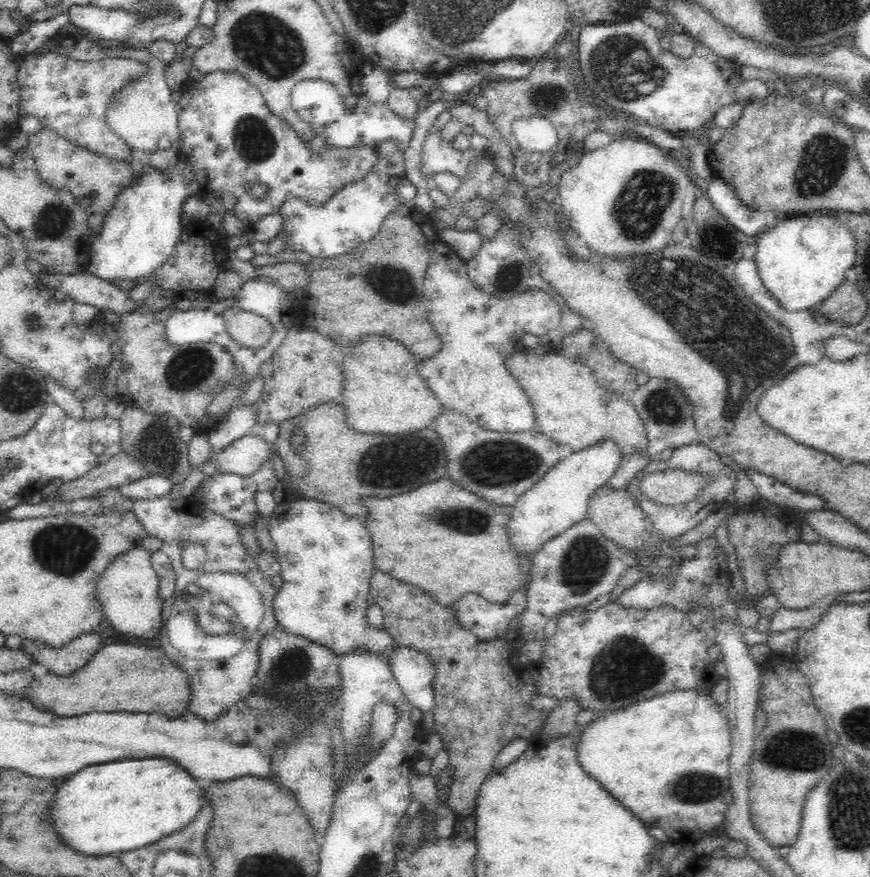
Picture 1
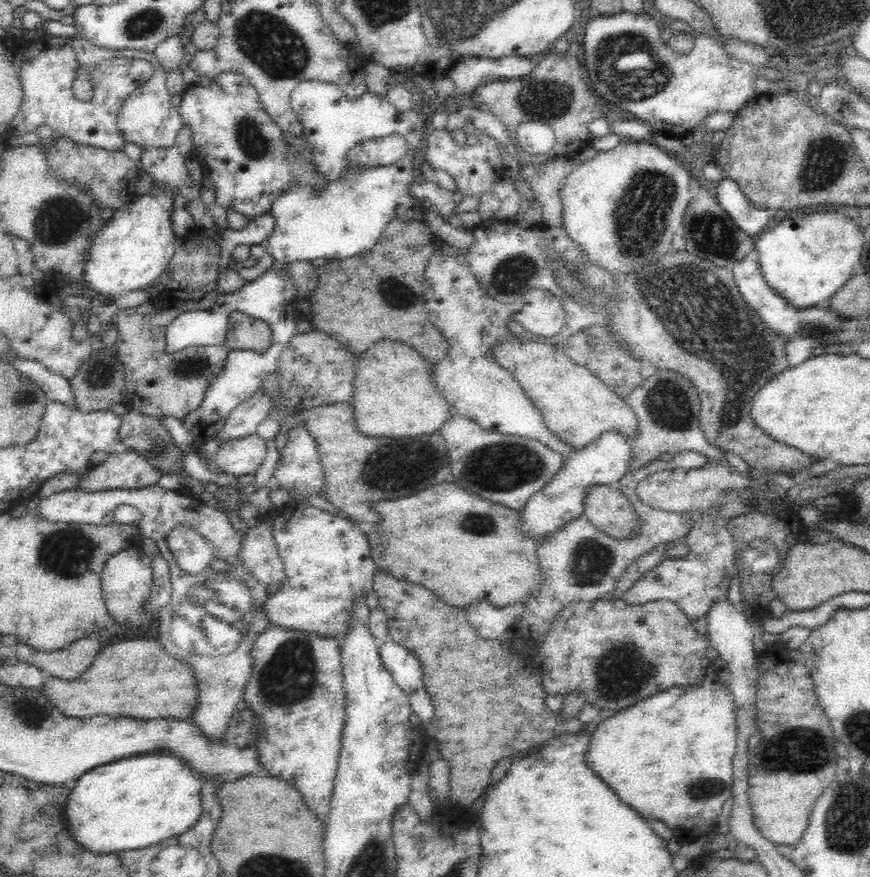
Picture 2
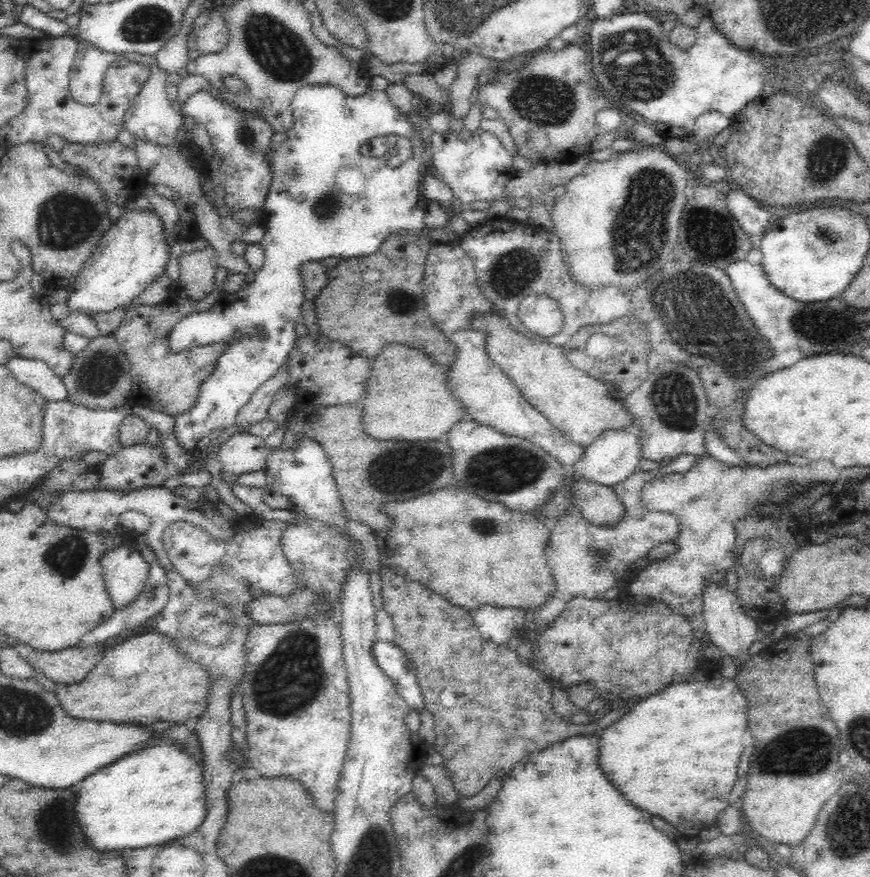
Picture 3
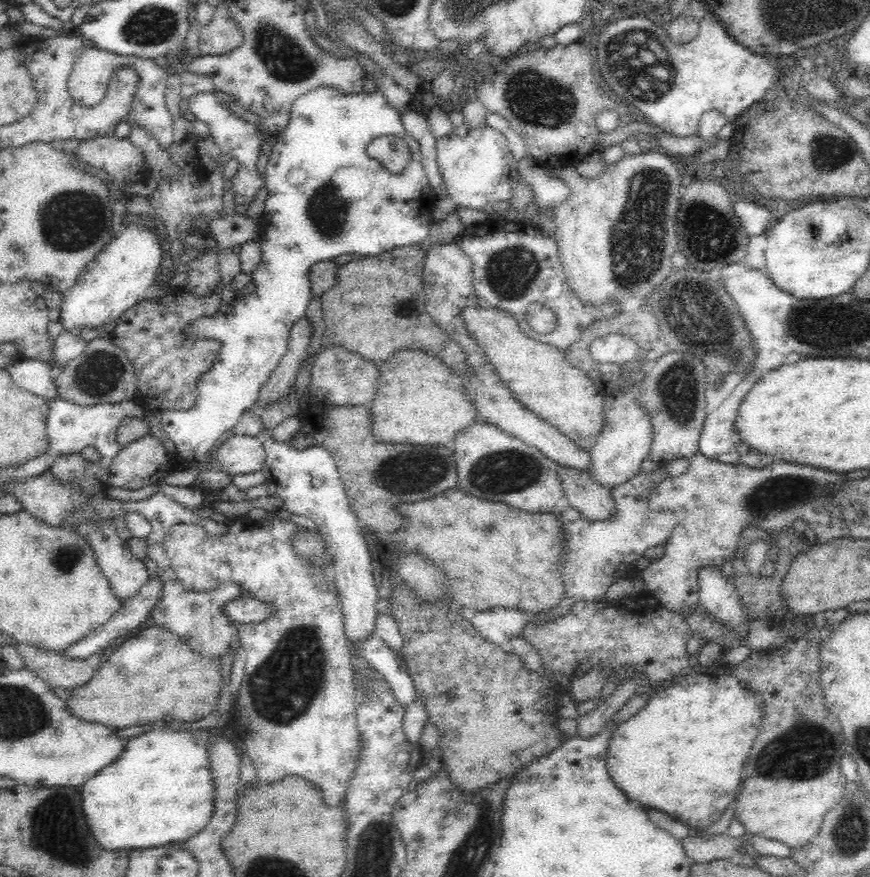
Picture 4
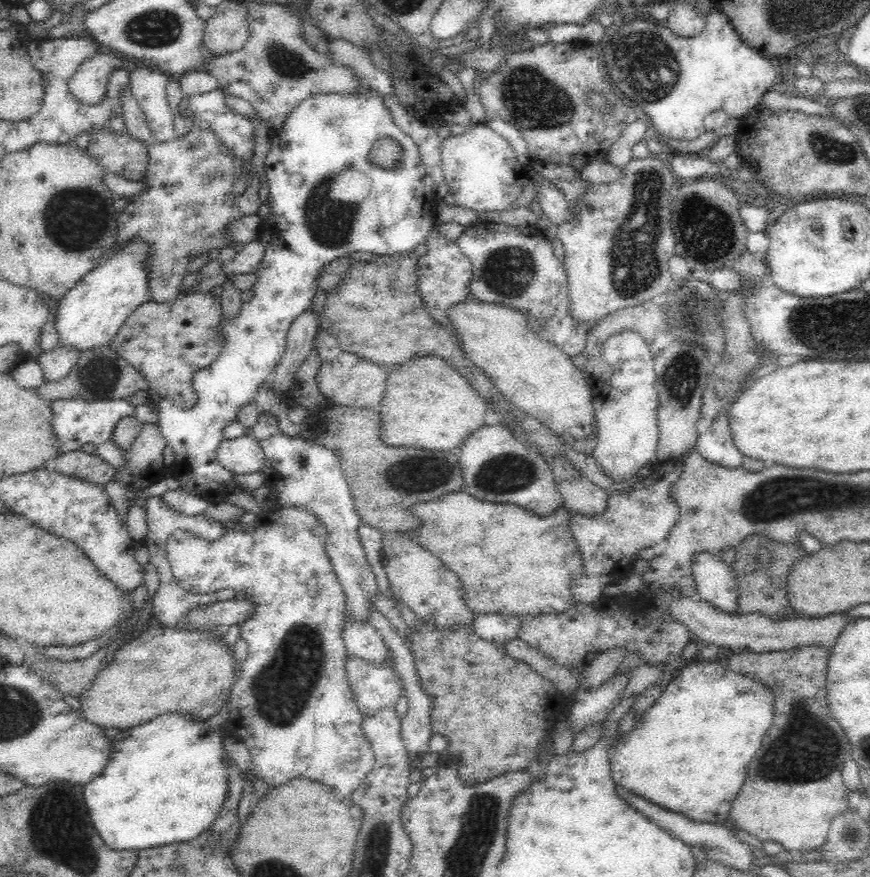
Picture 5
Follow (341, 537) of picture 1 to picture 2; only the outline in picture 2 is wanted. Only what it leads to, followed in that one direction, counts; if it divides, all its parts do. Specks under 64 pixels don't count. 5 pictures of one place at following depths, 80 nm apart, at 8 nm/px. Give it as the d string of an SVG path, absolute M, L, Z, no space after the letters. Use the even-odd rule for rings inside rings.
M292 501L276 510L279 513L270 515L269 519L273 522L273 535L279 555L284 561L286 580L283 587L270 593L264 600L262 612L272 626L317 632L320 636L333 636L341 645L346 636L344 632L351 623L348 610L352 600L360 592L366 596L373 589L373 578L378 566L372 558L369 539L358 529L355 521L344 520L314 506Z

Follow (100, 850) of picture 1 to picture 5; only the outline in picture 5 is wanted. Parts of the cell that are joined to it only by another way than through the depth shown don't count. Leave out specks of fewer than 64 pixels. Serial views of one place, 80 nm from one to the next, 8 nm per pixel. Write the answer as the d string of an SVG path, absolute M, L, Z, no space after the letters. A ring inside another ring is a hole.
M164 714L148 724L140 724L128 730L126 746L110 754L108 764L102 774L92 782L83 785L86 806L90 818L106 842L106 846L116 850L138 852L142 848L155 848L178 842L187 842L205 833L216 820L229 791L227 770L228 758L225 756L224 739L226 726L212 729L202 722L194 722L184 714Z

